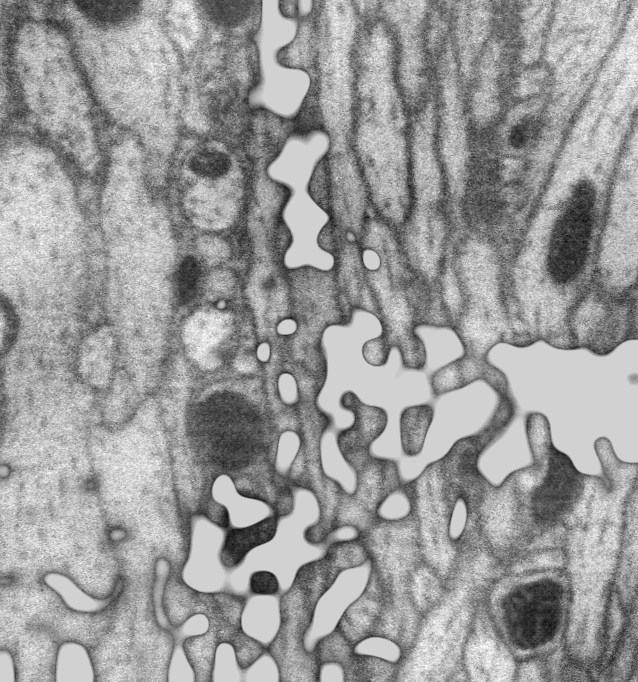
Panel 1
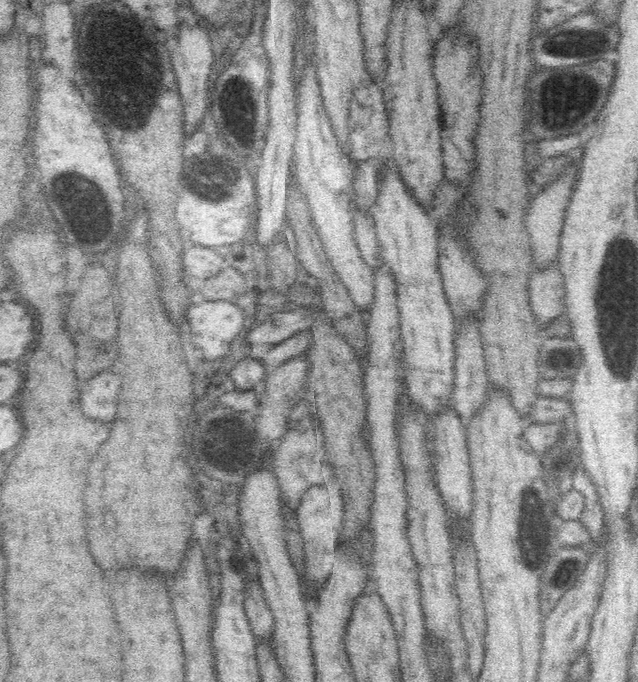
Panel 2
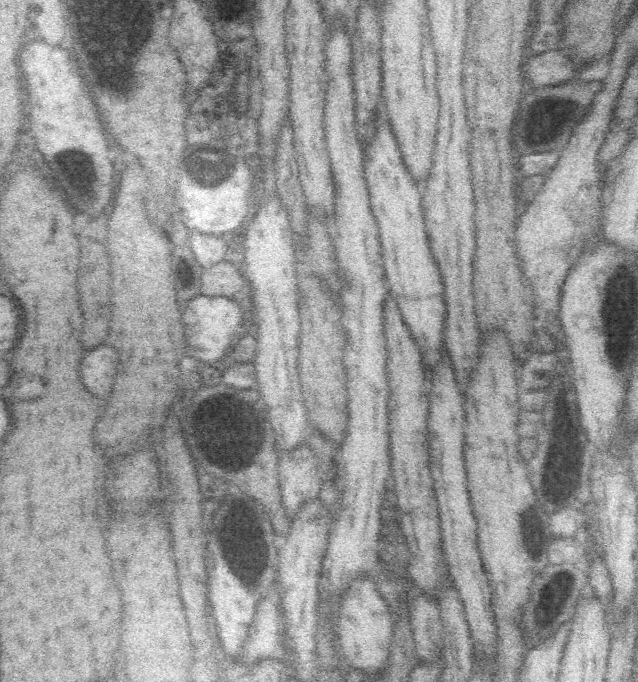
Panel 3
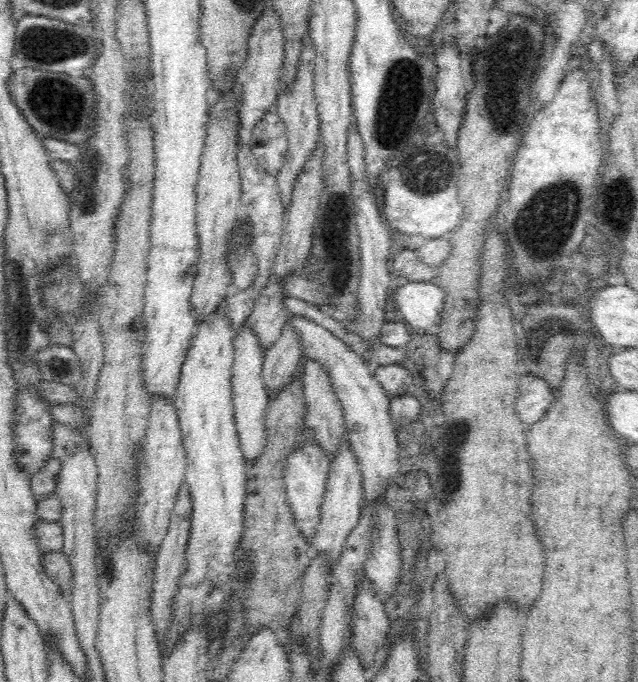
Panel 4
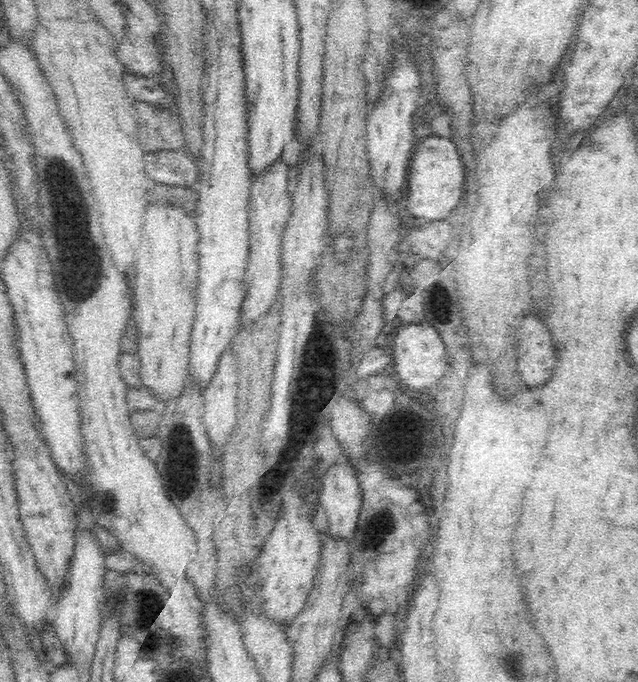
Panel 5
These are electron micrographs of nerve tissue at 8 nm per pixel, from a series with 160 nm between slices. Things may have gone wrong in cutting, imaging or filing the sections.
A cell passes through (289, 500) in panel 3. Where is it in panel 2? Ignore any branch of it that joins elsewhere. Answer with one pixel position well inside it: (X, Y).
(299, 466)

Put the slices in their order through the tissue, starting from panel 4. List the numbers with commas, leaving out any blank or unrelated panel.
4, 2, 3, 1, 5

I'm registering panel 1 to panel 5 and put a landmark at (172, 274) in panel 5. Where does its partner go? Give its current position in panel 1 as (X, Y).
(474, 285)

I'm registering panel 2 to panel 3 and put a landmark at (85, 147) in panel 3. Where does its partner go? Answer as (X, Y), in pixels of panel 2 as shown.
(85, 158)

